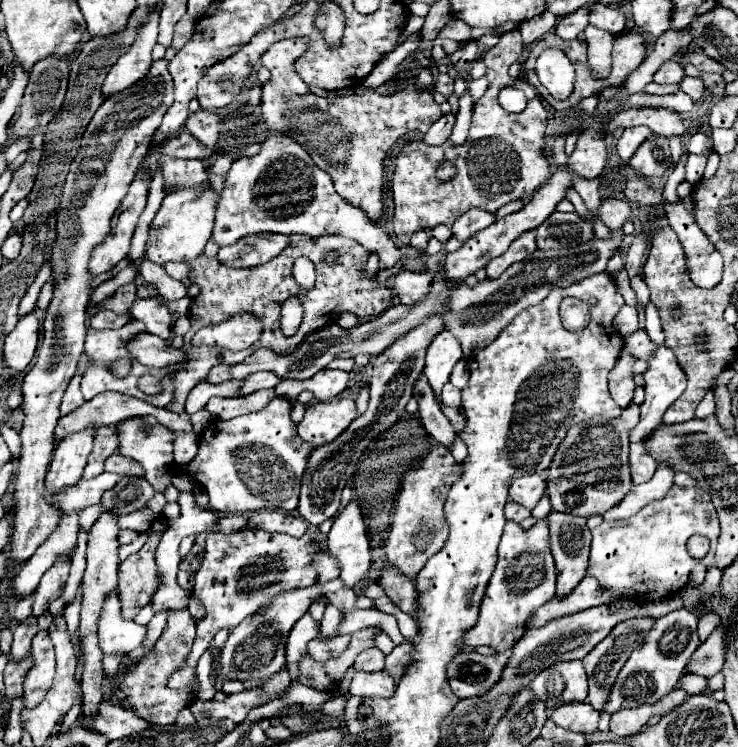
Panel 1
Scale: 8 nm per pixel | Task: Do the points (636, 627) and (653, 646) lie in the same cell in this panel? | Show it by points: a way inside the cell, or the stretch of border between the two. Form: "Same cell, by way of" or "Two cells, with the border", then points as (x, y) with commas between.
Two cells, with the border (603, 708), (607, 701), (608, 693), (611, 691), (621, 668), (629, 659), (631, 652), (643, 644), (645, 636), (655, 625), (656, 619)

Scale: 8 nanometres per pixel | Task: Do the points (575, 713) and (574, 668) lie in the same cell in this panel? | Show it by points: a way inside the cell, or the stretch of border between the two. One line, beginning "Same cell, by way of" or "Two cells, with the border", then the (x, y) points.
Two cells, with the border (549, 716), (555, 711), (555, 708), (563, 707), (563, 704), (583, 703), (587, 701)

